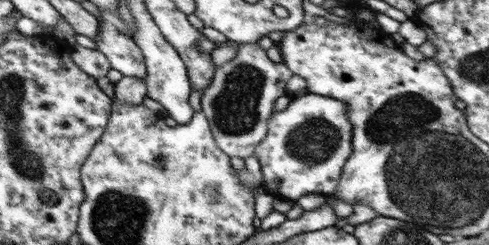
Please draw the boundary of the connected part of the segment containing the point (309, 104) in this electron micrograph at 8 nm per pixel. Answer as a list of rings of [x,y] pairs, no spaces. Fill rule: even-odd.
[[[306,93],[301,97],[292,97],[288,106],[282,111],[273,112],[268,119],[266,136],[254,149],[263,174],[262,186],[273,197],[278,196],[293,202],[306,195],[333,194],[350,154],[353,153],[353,124],[348,120],[345,102],[336,98]]]

